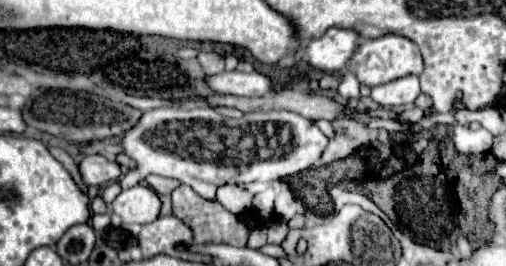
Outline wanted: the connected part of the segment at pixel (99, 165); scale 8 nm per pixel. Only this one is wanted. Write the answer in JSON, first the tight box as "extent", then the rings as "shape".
{"extent":[80,155,122,187],"shape":[[[86,155],[80,163],[80,175],[88,185],[98,187],[116,181],[122,175],[122,171],[118,163],[112,163],[102,155]]]}

